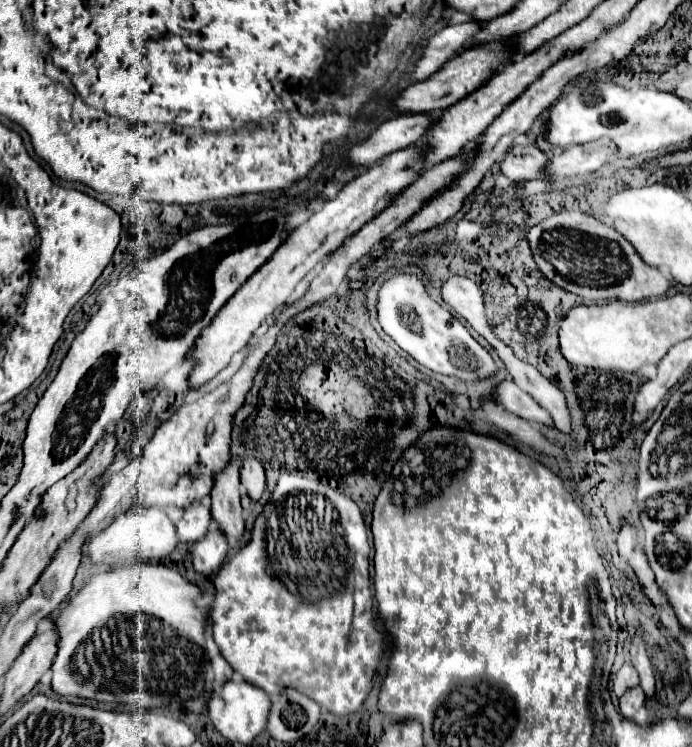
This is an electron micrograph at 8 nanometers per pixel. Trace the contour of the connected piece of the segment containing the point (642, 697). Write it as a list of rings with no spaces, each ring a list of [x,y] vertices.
[[[640,686],[636,688],[630,688],[622,698],[620,698],[620,712],[624,718],[634,718],[634,714],[644,706],[646,702],[646,694]]]

